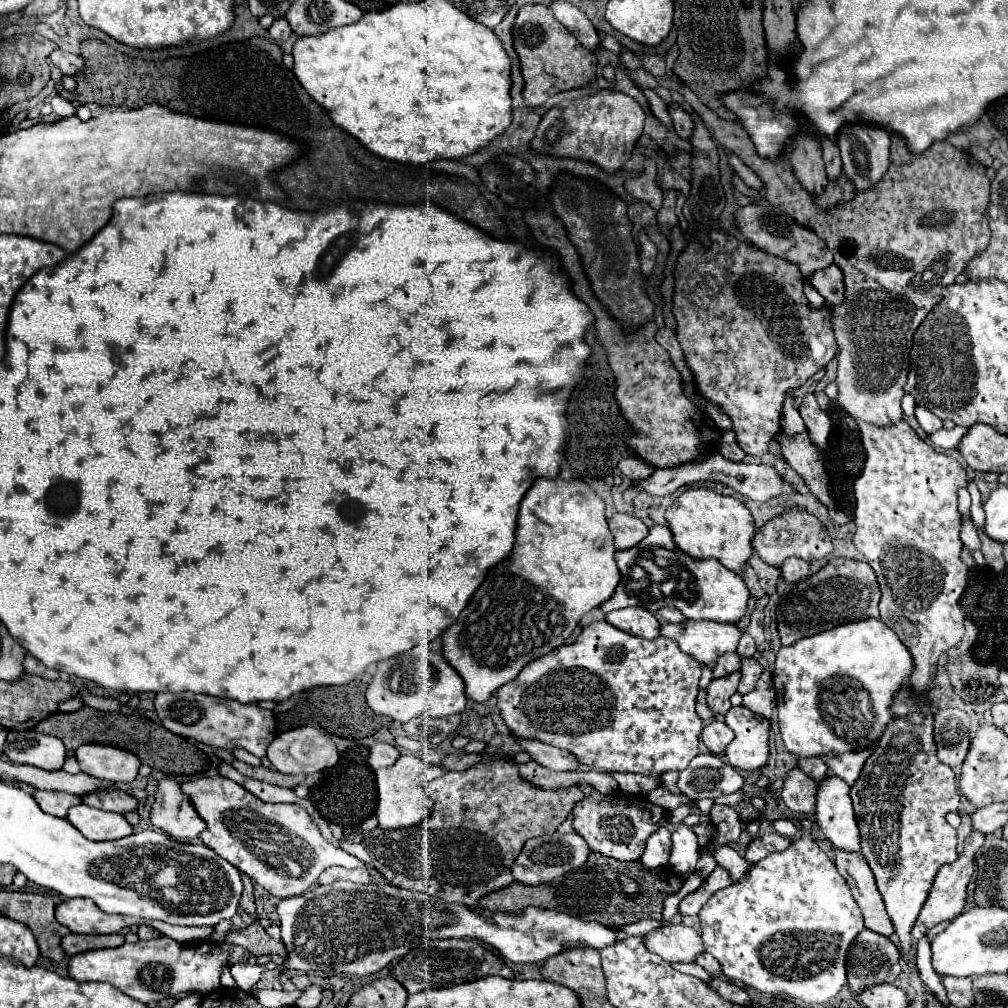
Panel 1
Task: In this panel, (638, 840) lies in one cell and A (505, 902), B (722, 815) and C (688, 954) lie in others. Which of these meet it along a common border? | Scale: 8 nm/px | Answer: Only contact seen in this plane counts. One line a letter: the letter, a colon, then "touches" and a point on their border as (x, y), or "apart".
A: touches (614, 857)
B: apart
C: apart

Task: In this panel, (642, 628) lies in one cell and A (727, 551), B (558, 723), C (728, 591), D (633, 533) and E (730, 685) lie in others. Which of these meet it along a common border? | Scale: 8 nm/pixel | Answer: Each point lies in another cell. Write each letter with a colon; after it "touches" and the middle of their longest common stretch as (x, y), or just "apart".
A: apart
B: touches (629, 632)
C: touches (630, 607)
D: apart
E: apart

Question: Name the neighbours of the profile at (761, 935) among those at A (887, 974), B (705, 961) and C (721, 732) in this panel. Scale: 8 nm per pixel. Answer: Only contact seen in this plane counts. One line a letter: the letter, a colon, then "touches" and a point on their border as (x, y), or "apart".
A: touches (846, 955)
B: touches (715, 959)
C: apart

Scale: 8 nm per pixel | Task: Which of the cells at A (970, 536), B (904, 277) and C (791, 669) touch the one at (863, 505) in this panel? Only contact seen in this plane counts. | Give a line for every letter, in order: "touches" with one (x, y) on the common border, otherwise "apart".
A: touches (959, 532)
B: touches (880, 425)
C: touches (901, 643)

